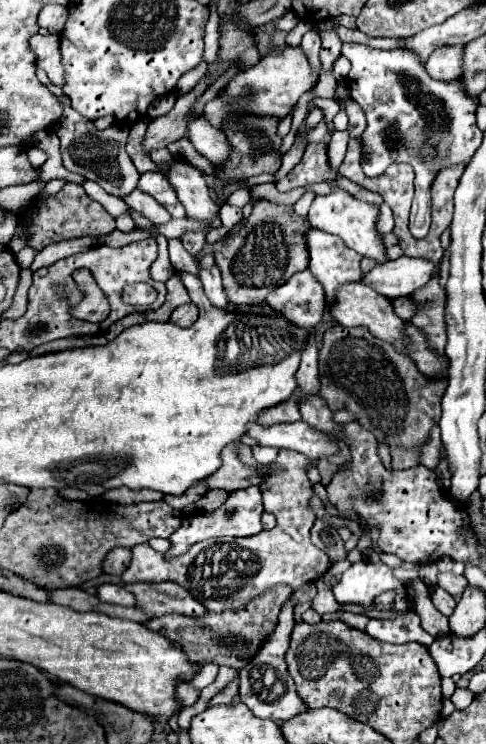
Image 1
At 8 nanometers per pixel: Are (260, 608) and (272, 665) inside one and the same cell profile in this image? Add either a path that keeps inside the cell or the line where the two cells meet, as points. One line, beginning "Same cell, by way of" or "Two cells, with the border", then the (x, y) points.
Two cells, with the border (238, 671), (243, 669), (243, 666), (246, 666), (251, 661), (251, 658), (255, 657), (266, 637), (275, 629), (280, 611), (288, 600)

